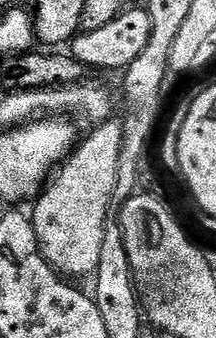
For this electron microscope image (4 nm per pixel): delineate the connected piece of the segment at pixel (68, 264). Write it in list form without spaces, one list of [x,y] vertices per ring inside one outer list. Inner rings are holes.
[[[107,121],[91,131],[94,132],[87,139],[85,136],[57,168],[56,174],[33,204],[32,218],[42,255],[63,277],[90,277],[97,271],[100,245],[104,241],[108,221],[108,205],[116,189],[121,141],[124,139],[122,124]]]

